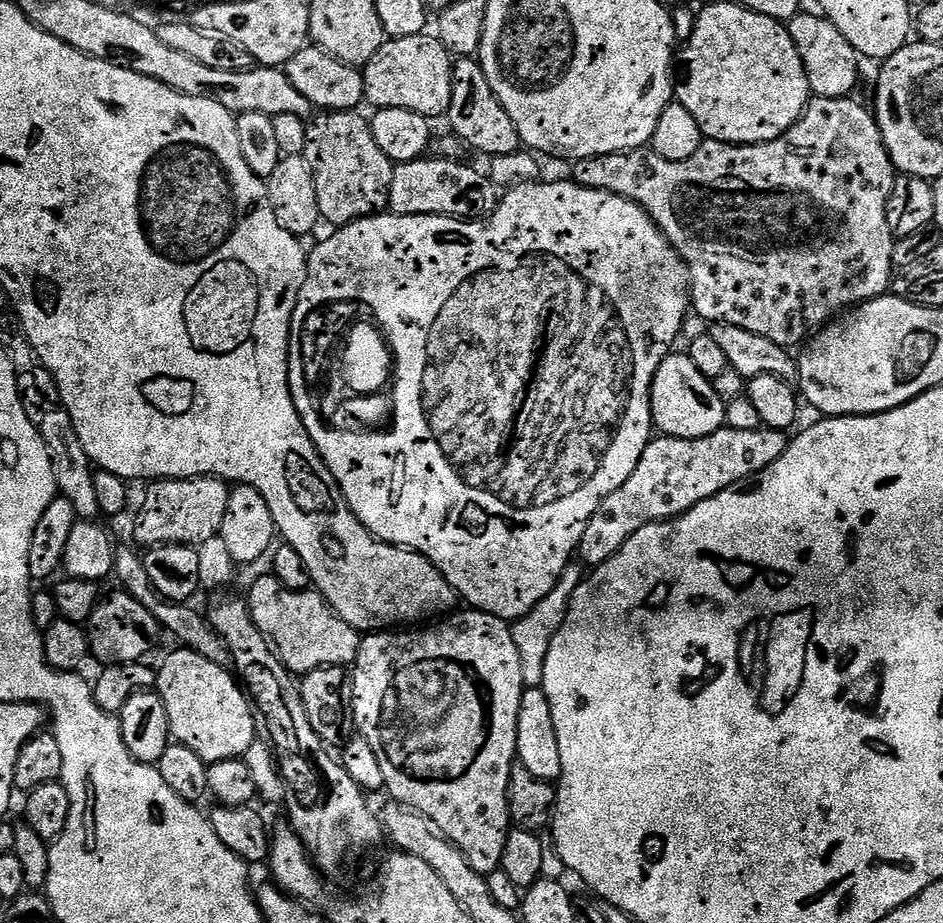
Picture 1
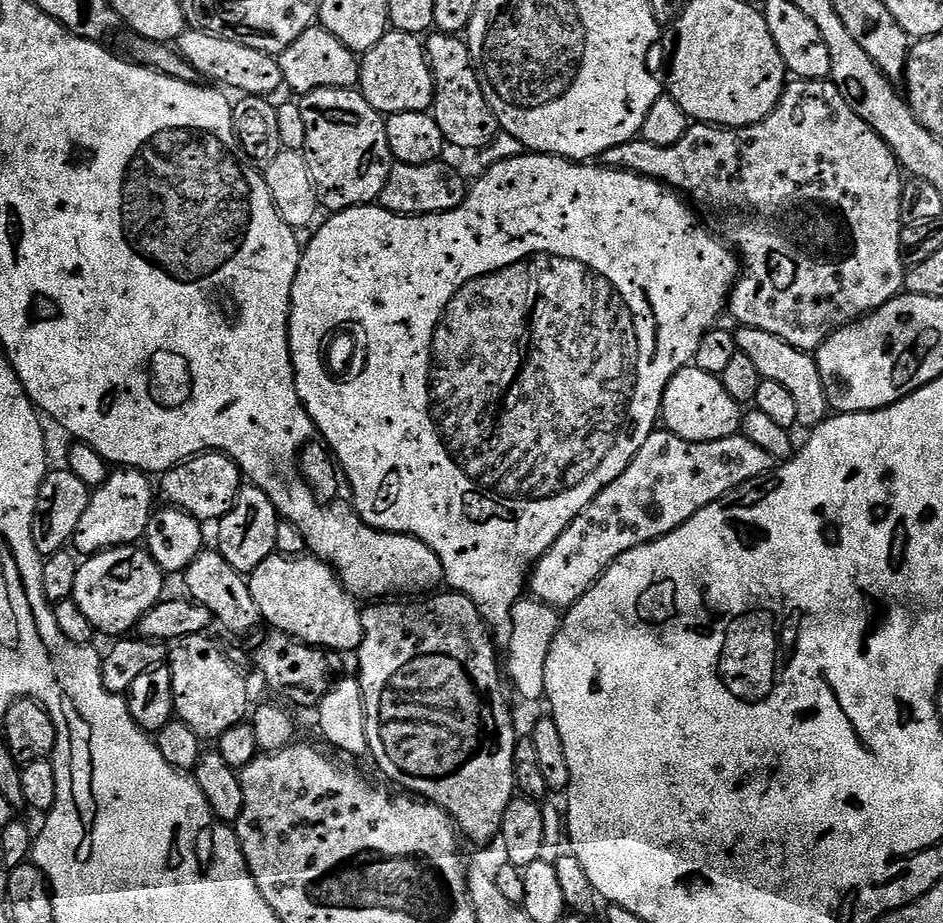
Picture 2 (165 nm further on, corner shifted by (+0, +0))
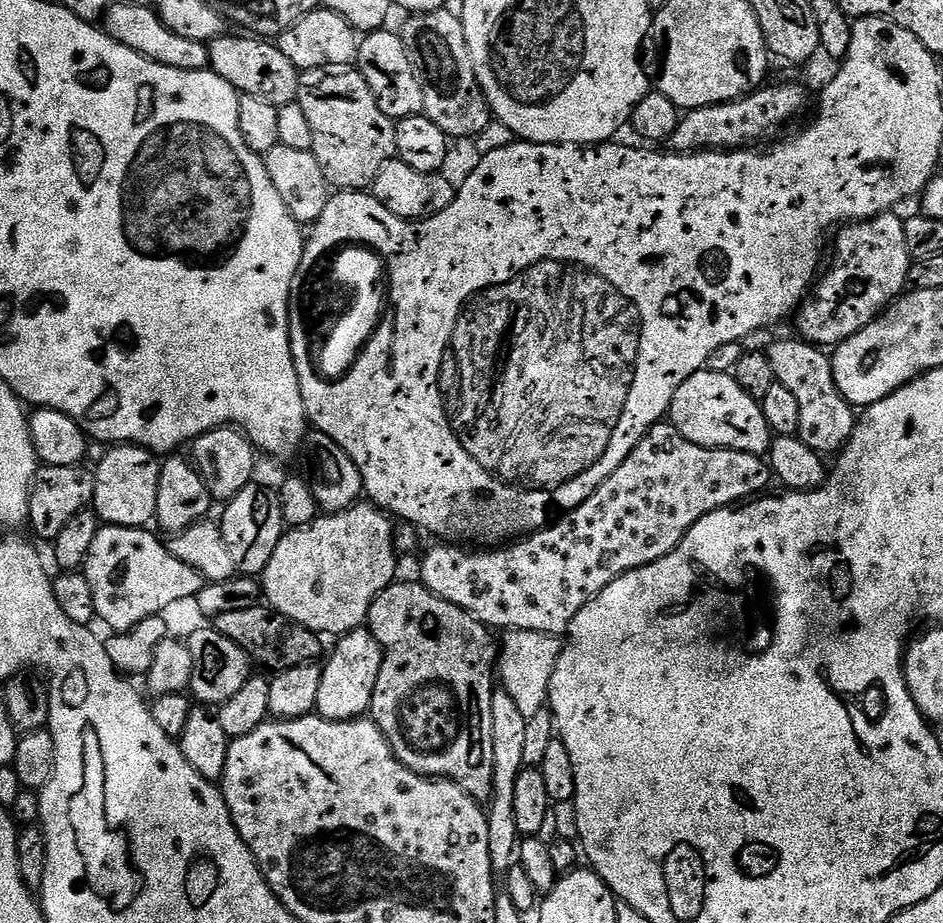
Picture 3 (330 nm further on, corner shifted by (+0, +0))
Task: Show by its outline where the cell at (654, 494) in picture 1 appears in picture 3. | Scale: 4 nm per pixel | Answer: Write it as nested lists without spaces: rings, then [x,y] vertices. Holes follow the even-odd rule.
[[[661,422],[646,433],[642,442],[638,442],[638,446],[634,446],[634,450],[628,455],[626,462],[622,462],[622,466],[618,466],[618,470],[614,470],[614,474],[610,474],[610,478],[606,478],[606,482],[602,482],[602,486],[598,486],[594,490],[594,494],[590,494],[590,498],[586,498],[586,502],[582,502],[577,508],[565,511],[559,517],[561,520],[557,524],[556,521],[549,523],[548,527],[523,537],[511,546],[504,546],[499,550],[472,550],[476,552],[470,553],[469,556],[460,549],[463,548],[460,546],[432,548],[425,554],[424,561],[420,564],[418,580],[438,598],[466,610],[479,624],[484,625],[489,630],[504,628],[503,630],[515,630],[517,632],[541,632],[547,636],[560,638],[567,633],[569,626],[572,625],[578,614],[578,610],[582,610],[582,606],[586,606],[586,602],[593,600],[603,588],[610,586],[610,582],[614,582],[619,576],[630,570],[638,570],[642,566],[670,554],[678,546],[678,542],[682,542],[682,538],[691,530],[694,522],[698,522],[714,510],[731,508],[763,493],[765,491],[763,488],[767,486],[768,480],[770,481],[770,469],[761,457],[751,456],[745,452],[730,450],[729,448],[703,448],[687,440],[672,423]]]

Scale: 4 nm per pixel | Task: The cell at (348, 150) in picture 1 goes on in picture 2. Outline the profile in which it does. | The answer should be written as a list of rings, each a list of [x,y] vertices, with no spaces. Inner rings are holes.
[[[323,88],[307,92],[299,97],[302,119],[306,126],[306,142],[304,157],[310,166],[312,181],[316,187],[316,198],[321,205],[329,209],[329,213],[345,212],[347,208],[363,208],[377,203],[382,194],[382,186],[386,186],[386,178],[390,178],[390,170],[394,163],[390,142],[386,138],[385,117],[366,102],[366,98],[356,88]]]

